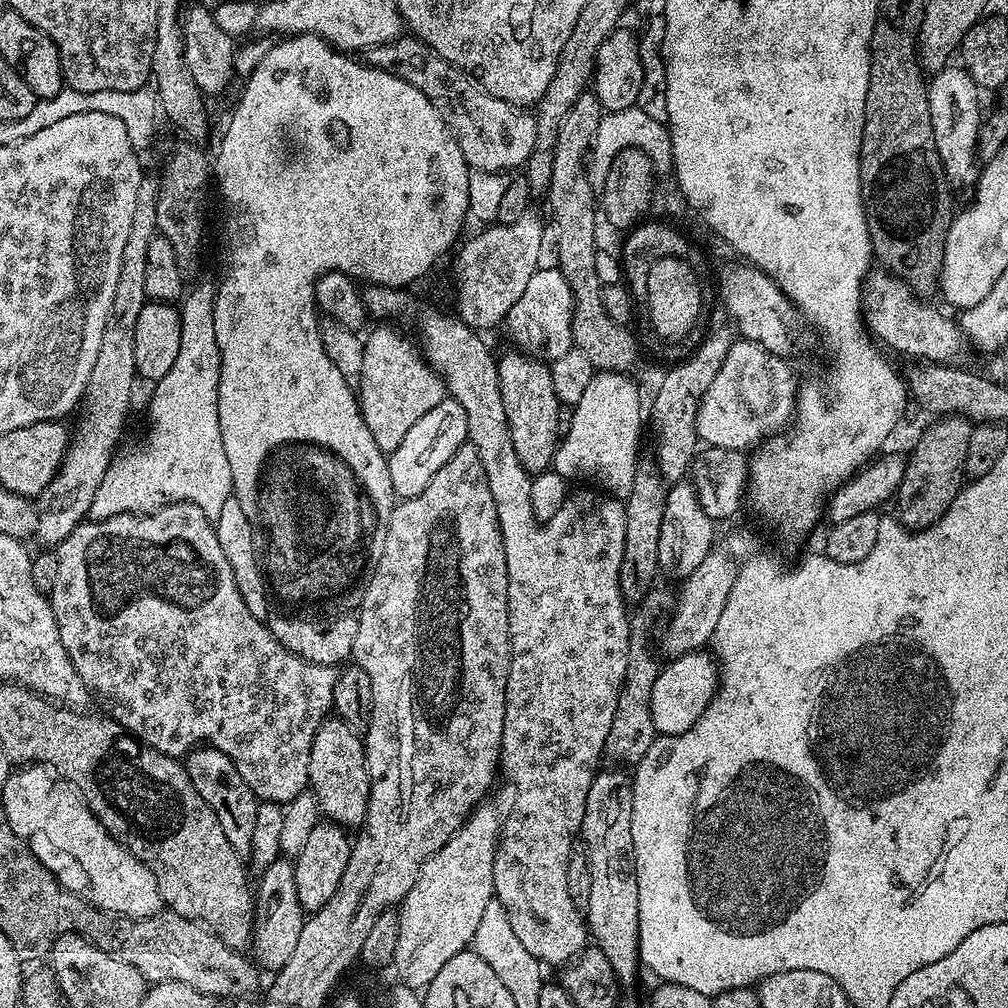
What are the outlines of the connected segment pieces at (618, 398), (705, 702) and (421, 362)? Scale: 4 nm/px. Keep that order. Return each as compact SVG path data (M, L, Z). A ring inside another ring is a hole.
M597 371L590 378L590 386L582 393L582 398L574 406L570 432L559 441L552 459L551 471L562 474L565 480L593 480L601 484L607 495L627 498L632 493L634 478L638 471L636 447L640 444L640 388L632 381L631 375L623 372Z
M704 650L687 652L685 656L669 659L667 663L661 667L654 682L654 694L650 694L650 714L654 718L654 726L659 735L681 736L694 726L694 722L698 722L698 718L702 718L702 714L715 698L718 687L718 664Z
M376 326L372 333L364 336L364 353L362 354L362 374L358 385L358 399L362 418L366 426L370 426L370 434L374 434L374 442L378 442L378 450L385 454L398 450L402 438L418 423L429 410L434 410L438 402L446 399L446 385L444 379L434 371L432 365L424 358L415 343L412 344L396 328L392 326Z

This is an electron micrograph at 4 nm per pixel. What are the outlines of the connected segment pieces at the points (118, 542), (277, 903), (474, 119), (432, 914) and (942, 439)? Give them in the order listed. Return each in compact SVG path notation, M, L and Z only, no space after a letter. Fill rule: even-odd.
M185 503L168 504L151 514L127 512L121 516L80 524L64 541L55 545L54 551L58 560L58 574L50 599L62 646L66 646L66 654L89 693L96 695L97 692L102 699L112 699L116 703L116 709L110 712L112 719L137 737L141 744L167 756L184 758L197 747L198 742L204 746L211 745L234 762L242 782L250 786L250 790L261 801L283 806L298 798L298 794L309 787L310 746L314 742L314 734L318 734L318 726L322 726L322 722L329 719L333 711L337 669L318 666L314 662L306 662L306 658L298 658L298 654L290 654L290 650L286 650L286 646L282 646L282 642L270 634L267 623L250 614L246 602L242 602L242 594L238 594L234 570L230 570L230 562L226 562L226 554L218 543L210 517L202 514L198 506Z
M279 858L259 873L260 885L254 888L254 923L252 925L251 951L256 951L254 960L261 969L279 970L290 962L290 954L302 934L306 919L303 906L298 902L298 890L294 887L294 863L288 858Z
M391 40L388 44L367 49L366 56L371 67L394 74L402 78L402 82L410 82L414 90L426 94L458 142L458 150L462 150L462 158L466 158L469 169L508 174L512 172L511 168L525 167L535 142L536 118L531 111L494 98L421 40Z
M481 803L472 809L464 825L456 831L422 866L414 886L406 894L406 898L398 905L398 940L394 949L392 964L398 975L399 983L417 990L427 989L428 983L438 975L438 970L454 958L454 954L465 951L474 938L474 930L478 930L478 922L482 919L482 910L486 910L486 902L494 898L494 854L496 843L500 841L501 813L496 813L488 805Z
M945 416L932 423L936 424L921 434L920 441L912 448L912 457L907 457L905 473L894 497L900 523L913 530L938 523L966 484L964 463L974 427L972 421L964 416Z

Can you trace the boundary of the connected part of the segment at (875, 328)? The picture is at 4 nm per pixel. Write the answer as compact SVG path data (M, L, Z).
M871 271L861 283L861 312L869 333L888 347L906 354L908 358L929 363L951 363L962 350L966 340L955 319L946 318L938 309L922 302L908 284L892 273Z

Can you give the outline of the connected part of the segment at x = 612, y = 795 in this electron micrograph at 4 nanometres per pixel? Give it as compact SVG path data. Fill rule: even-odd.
M612 770L616 772L597 771L596 777L590 782L590 794L586 794L586 810L583 811L583 822L580 827L580 838L583 844L584 853L587 858L587 864L590 866L590 891L589 901L584 909L585 923L588 926L588 933L593 945L602 950L606 960L610 963L611 970L616 976L617 983L622 987L632 985L636 980L636 974L640 971L640 947L638 946L638 884L636 876L635 860L632 857L633 852L633 834L631 833L630 819L633 814L632 810L632 781L629 773L624 770Z

